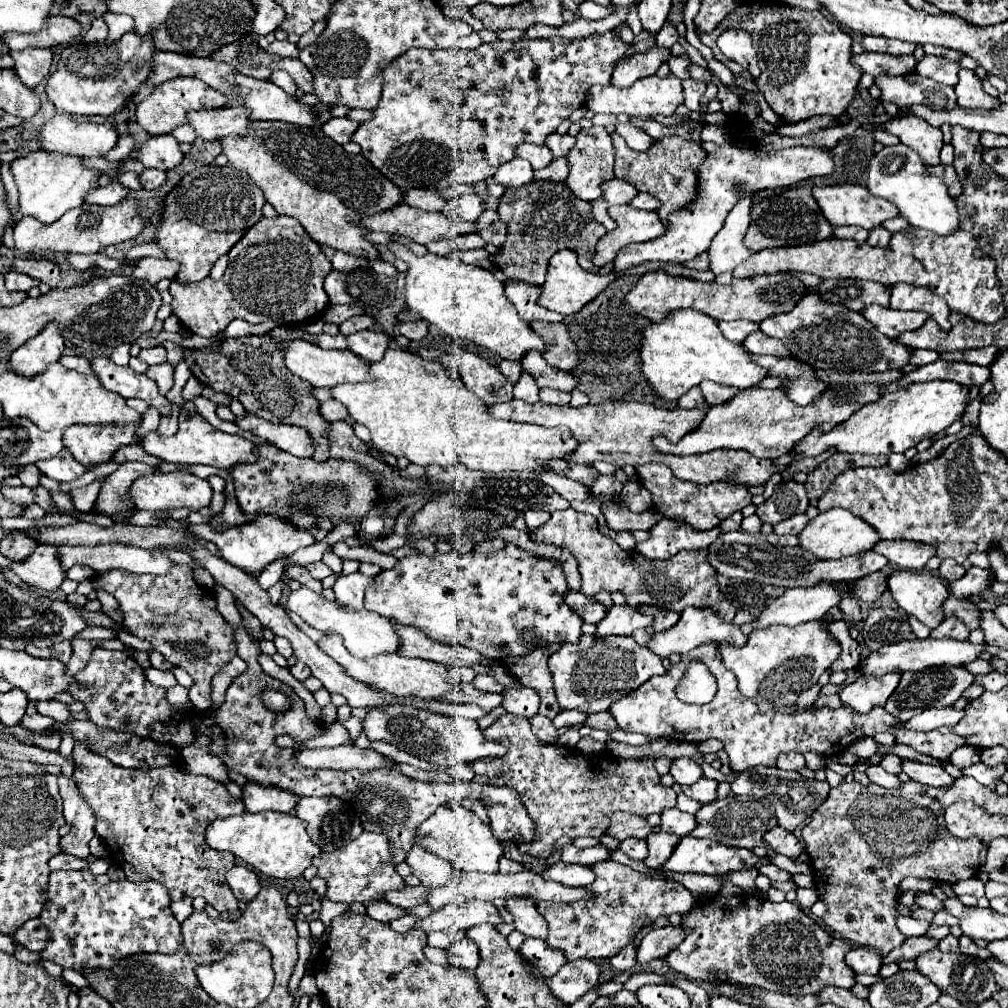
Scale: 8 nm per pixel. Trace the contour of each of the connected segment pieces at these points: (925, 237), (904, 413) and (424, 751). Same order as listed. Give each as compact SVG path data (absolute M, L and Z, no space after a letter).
M905 228L893 233L887 247L897 258L913 256L917 264L923 264L925 272L931 276L929 290L947 300L951 312L969 316L975 322L993 324L1003 318L1003 304L999 292L999 280L995 276L995 260L981 252L977 240L965 230L955 230L947 236L937 236L921 228Z
M925 382L911 384L893 394L881 396L877 402L861 406L851 418L833 426L829 432L815 428L793 448L793 456L817 458L819 454L835 448L839 454L891 454L905 452L907 448L917 446L925 438L933 438L943 432L965 408L969 388L961 388L951 382Z
M383 706L373 708L363 718L363 732L369 740L383 740L389 744L395 744L399 750L411 752L421 760L441 764L441 766L453 766L453 764L467 764L481 758L501 756L505 754L505 748L497 742L487 742L481 734L481 728L475 720L457 718L457 716L443 716L433 714L409 706Z

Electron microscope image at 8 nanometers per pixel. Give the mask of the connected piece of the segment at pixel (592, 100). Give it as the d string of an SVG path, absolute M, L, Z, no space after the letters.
M671 74L667 78L659 78L659 76L641 78L631 88L613 88L613 86L589 88L585 104L593 114L615 114L615 116L627 114L627 116L635 116L635 118L649 118L653 114L673 116L681 102L683 102L681 80Z

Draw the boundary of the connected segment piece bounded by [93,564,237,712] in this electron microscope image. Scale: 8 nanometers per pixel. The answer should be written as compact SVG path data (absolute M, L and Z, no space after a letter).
M173 564L167 574L133 576L127 570L109 570L93 580L95 588L111 592L123 612L123 626L129 634L147 640L153 650L161 652L167 662L189 672L195 684L189 688L189 702L195 710L211 706L211 678L237 654L233 644L233 628L219 614L213 592L195 584L193 572L185 564Z

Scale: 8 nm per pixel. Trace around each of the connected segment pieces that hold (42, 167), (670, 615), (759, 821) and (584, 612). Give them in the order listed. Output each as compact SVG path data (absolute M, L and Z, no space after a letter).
M43 150L15 160L11 164L11 174L19 190L19 212L23 216L35 216L43 224L53 224L69 208L83 204L81 196L85 196L85 192L97 188L97 172L93 168L85 168L77 156L47 154Z
M639 606L637 610L641 614L651 614L653 616L653 630L655 632L663 632L663 630L671 628L679 620L677 612L669 612L665 608L657 608L657 606Z
M727 796L723 800L715 800L711 804L705 804L697 814L697 826L691 832L697 838L709 838L725 846L735 846L735 848L755 848L761 846L761 838L769 828L777 824L773 808L769 808L769 800L761 800L755 796Z
M567 592L565 604L569 604L569 608L573 608L585 622L597 624L605 616L605 608L595 598L587 598L581 592Z

